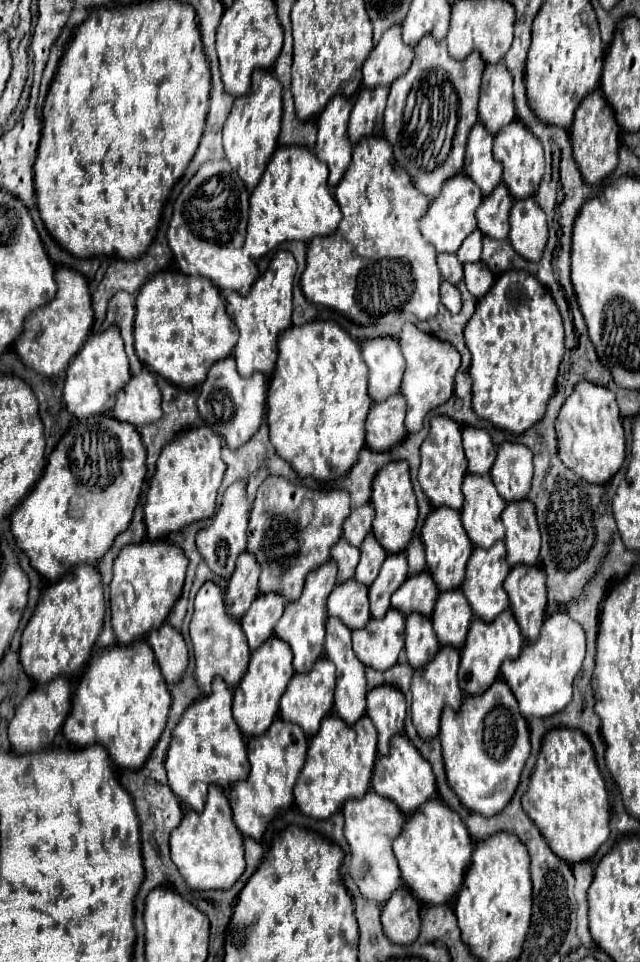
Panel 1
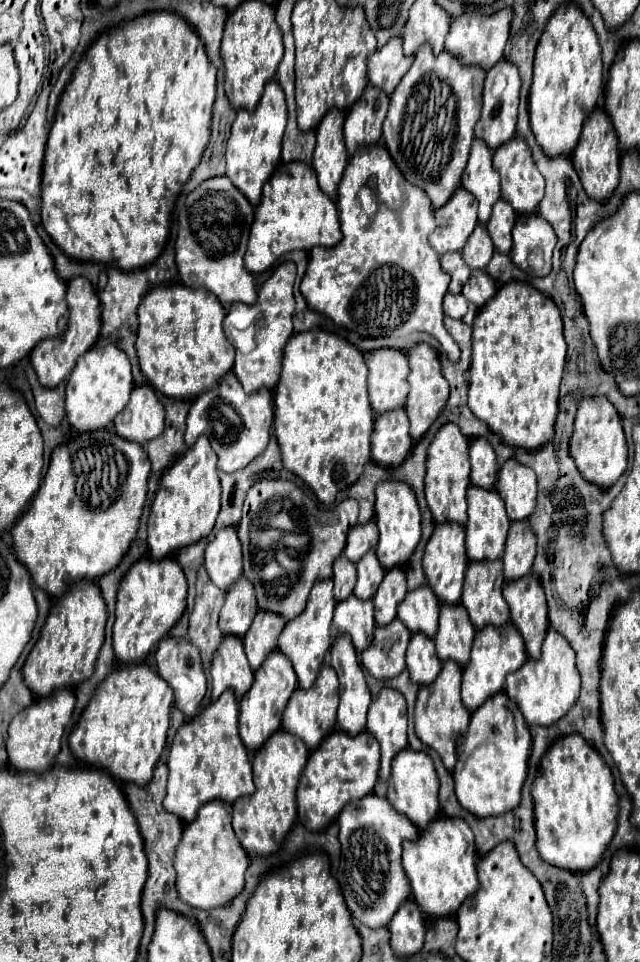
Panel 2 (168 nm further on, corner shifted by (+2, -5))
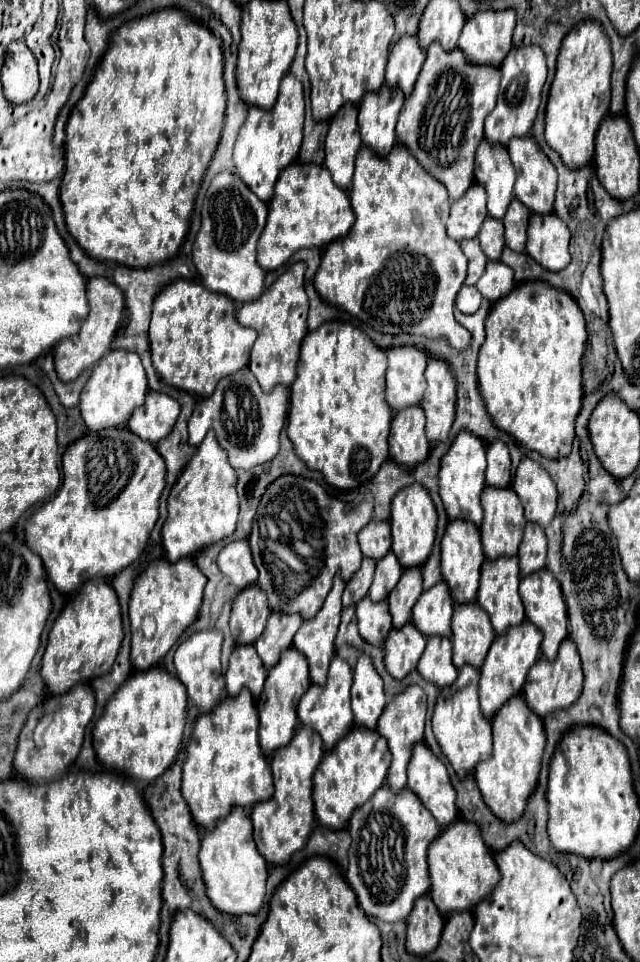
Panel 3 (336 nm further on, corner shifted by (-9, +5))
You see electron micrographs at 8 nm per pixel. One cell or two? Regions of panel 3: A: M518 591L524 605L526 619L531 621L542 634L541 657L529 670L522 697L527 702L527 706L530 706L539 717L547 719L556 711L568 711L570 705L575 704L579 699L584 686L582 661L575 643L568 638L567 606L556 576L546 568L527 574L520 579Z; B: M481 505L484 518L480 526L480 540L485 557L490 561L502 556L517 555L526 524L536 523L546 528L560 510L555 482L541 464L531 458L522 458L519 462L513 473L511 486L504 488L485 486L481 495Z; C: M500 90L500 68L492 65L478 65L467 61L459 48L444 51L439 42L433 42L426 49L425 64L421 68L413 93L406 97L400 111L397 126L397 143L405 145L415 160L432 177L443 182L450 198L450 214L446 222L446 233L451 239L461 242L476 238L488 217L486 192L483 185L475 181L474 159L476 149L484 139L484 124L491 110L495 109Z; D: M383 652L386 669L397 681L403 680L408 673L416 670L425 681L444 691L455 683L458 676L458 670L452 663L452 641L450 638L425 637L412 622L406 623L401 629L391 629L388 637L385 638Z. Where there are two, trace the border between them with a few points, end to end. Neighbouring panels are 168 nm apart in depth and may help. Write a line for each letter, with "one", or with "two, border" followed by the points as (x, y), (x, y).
A: two, border (567, 638), (560, 644), (557, 654), (553, 659), (541, 657)
B: two, border (511, 486), (511, 489), (520, 500), (523, 507), (523, 516), (527, 522)
C: two, border (476, 182), (456, 200), (450, 202)
D: two, border (428, 637), (423, 652), (418, 658), (416, 669)

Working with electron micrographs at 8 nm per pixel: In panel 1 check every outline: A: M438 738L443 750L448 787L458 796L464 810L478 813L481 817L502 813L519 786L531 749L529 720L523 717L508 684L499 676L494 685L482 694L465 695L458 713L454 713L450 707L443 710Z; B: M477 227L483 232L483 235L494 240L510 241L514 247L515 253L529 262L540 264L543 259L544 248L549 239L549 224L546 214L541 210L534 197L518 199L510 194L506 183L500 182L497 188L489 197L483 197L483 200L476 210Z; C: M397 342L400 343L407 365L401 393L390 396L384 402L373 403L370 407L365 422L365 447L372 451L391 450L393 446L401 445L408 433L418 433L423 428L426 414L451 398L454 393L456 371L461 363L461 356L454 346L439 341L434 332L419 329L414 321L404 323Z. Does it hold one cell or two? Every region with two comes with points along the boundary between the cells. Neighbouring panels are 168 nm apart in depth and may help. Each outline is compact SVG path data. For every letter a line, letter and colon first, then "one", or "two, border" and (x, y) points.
A: one
B: two, border (515, 200), (509, 212), (507, 238)
C: two, border (401, 392), (406, 401), (404, 427), (407, 433)

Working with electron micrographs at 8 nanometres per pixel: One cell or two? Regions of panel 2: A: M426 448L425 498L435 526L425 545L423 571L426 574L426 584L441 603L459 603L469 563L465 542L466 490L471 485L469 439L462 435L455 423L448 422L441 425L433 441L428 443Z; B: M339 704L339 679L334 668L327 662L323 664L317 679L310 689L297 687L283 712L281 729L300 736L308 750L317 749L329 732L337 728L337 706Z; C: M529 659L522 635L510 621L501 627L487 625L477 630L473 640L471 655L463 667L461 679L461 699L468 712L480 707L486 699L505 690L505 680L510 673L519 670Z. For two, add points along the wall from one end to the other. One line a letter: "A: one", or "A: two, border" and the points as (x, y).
A: two, border (435, 524), (437, 522), (453, 521), (464, 526)
B: one
C: one

